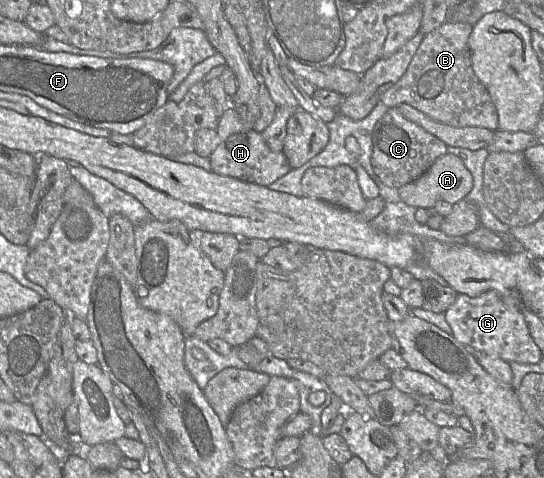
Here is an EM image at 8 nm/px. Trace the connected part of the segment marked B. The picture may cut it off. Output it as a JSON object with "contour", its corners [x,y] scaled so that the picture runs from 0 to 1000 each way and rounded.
{"contour":[[[820,44],[783,71],[741,159],[699,201],[699,213],[715,226],[752,218],[833,266],[915,272],[912,224],[868,142],[860,92],[868,63],[864,50]]]}

